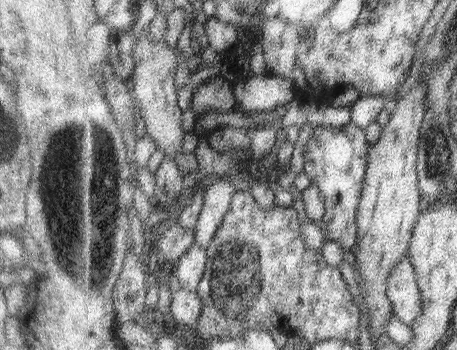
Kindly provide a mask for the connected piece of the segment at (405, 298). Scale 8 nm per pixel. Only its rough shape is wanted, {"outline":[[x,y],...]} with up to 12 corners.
{"outline":[[409,256],[387,284],[394,315],[412,326],[423,298]]}

